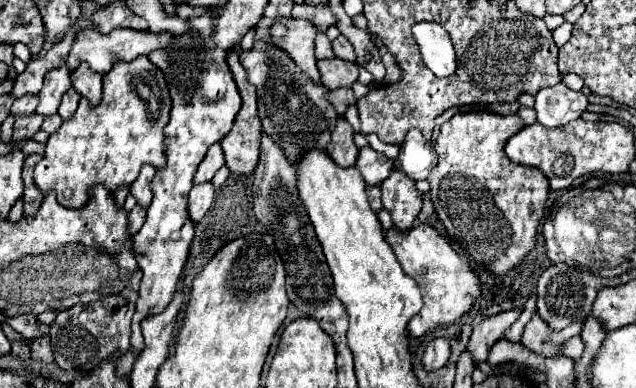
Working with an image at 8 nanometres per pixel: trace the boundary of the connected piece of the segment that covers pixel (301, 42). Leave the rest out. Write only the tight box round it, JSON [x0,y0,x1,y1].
[254,17,320,83]

